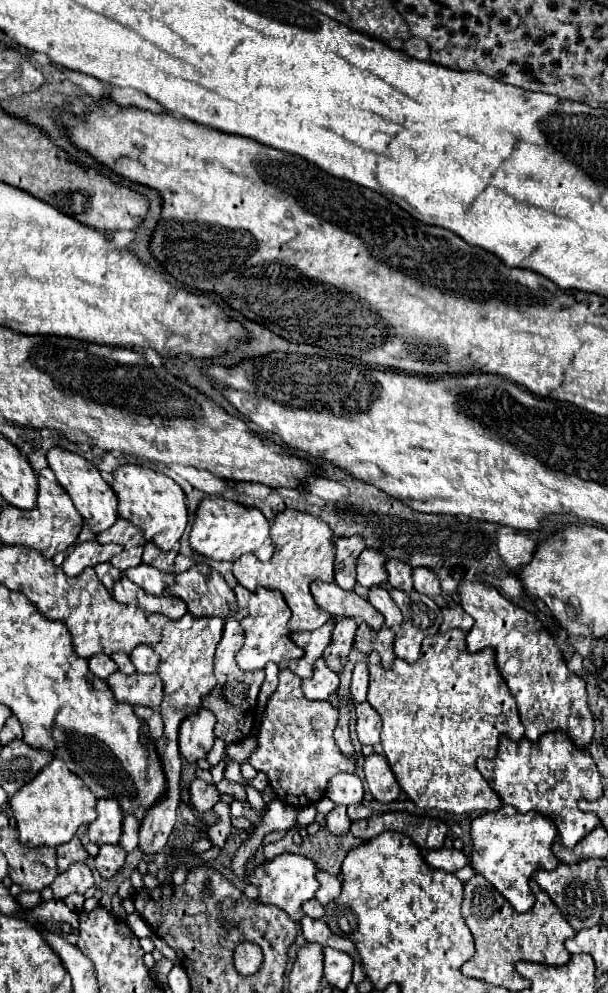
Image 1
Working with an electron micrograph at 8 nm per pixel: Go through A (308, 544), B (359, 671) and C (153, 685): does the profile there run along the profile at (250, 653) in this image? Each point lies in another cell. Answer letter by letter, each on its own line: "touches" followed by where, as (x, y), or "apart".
A: touches (275, 590)
B: apart
C: apart

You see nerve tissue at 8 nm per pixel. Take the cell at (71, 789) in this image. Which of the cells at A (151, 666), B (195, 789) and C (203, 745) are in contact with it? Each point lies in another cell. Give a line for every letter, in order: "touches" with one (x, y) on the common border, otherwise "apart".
A: apart
B: apart
C: apart

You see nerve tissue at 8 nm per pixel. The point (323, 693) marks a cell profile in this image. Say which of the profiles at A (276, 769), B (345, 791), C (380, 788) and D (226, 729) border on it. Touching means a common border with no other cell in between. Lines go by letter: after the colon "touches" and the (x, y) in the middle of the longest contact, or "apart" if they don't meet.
A: touches (306, 696)
B: apart
C: apart
D: apart

